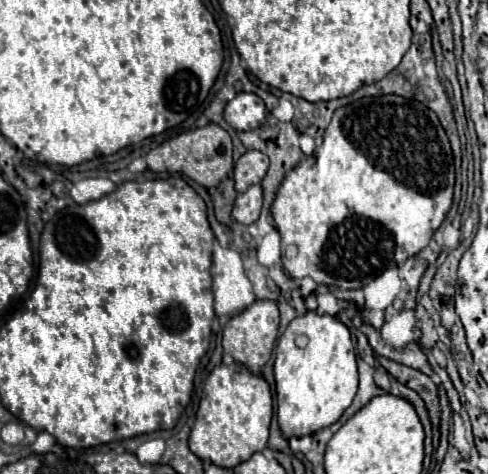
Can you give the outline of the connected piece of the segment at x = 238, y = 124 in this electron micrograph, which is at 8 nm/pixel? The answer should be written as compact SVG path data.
M238 92L224 108L224 120L234 130L256 130L266 120L266 104L252 92Z

